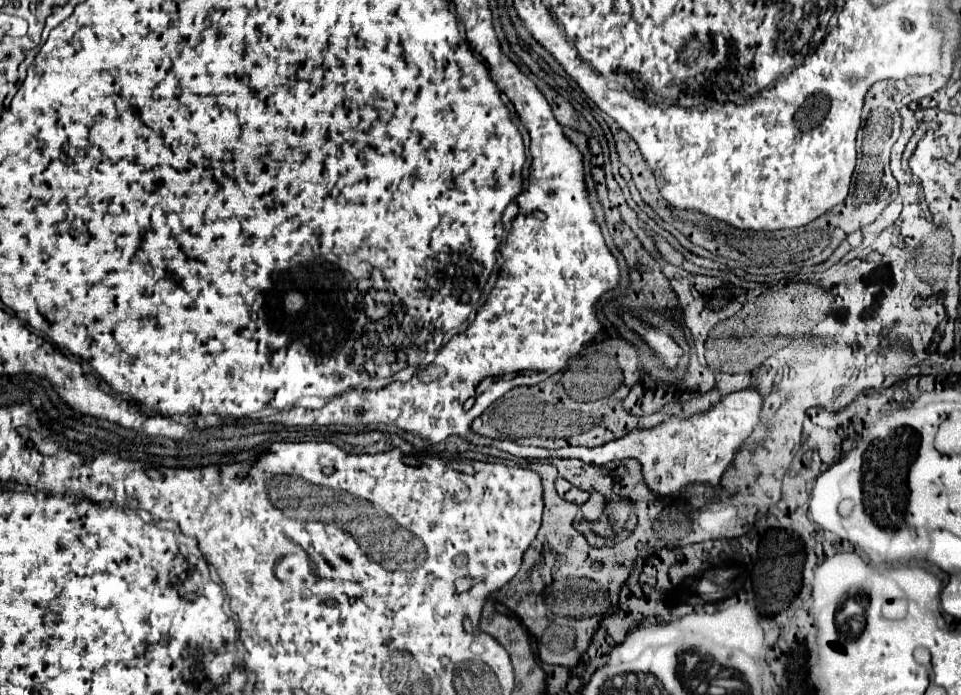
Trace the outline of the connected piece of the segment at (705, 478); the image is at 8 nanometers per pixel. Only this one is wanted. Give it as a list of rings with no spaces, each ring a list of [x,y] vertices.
[[[745,389],[745,391],[737,391],[737,393],[731,393],[731,395],[723,397],[711,411],[707,411],[703,415],[697,415],[697,417],[691,417],[691,419],[685,419],[685,421],[669,419],[667,423],[663,423],[659,427],[653,427],[653,429],[635,429],[621,439],[615,439],[611,443],[605,443],[603,447],[597,447],[597,451],[589,449],[589,447],[563,447],[563,449],[555,449],[555,451],[543,449],[543,447],[525,447],[523,453],[525,453],[525,459],[573,457],[573,459],[581,459],[581,461],[585,461],[589,465],[597,465],[597,467],[605,465],[605,463],[611,463],[615,459],[637,459],[641,463],[641,473],[643,473],[643,479],[645,479],[649,491],[655,493],[661,499],[673,499],[675,501],[675,499],[679,499],[681,491],[691,483],[705,483],[705,485],[711,485],[711,487],[719,485],[719,479],[725,473],[727,465],[733,461],[737,449],[747,441],[749,433],[759,423],[761,407],[763,407],[761,395],[753,389]]]

